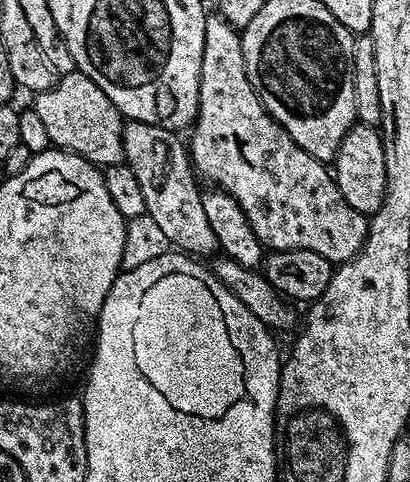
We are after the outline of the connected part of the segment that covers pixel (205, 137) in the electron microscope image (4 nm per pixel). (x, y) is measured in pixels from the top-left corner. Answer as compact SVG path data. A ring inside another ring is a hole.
M221 16L206 19L204 56L200 64L198 117L189 134L188 149L195 171L203 179L211 178L214 181L211 183L217 184L238 201L240 208L244 208L244 216L248 216L248 224L252 224L252 232L256 232L267 251L311 250L320 252L320 256L329 262L341 264L356 257L362 250L368 231L367 215L356 212L356 208L344 200L338 191L335 175L326 171L329 170L327 163L304 152L304 148L300 148L300 144L296 144L292 136L288 136L284 127L264 108L244 68L241 33Z

